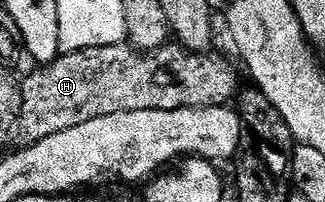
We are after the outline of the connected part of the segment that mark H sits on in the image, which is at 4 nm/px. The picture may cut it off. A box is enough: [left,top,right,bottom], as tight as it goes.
[20,42,240,142]

